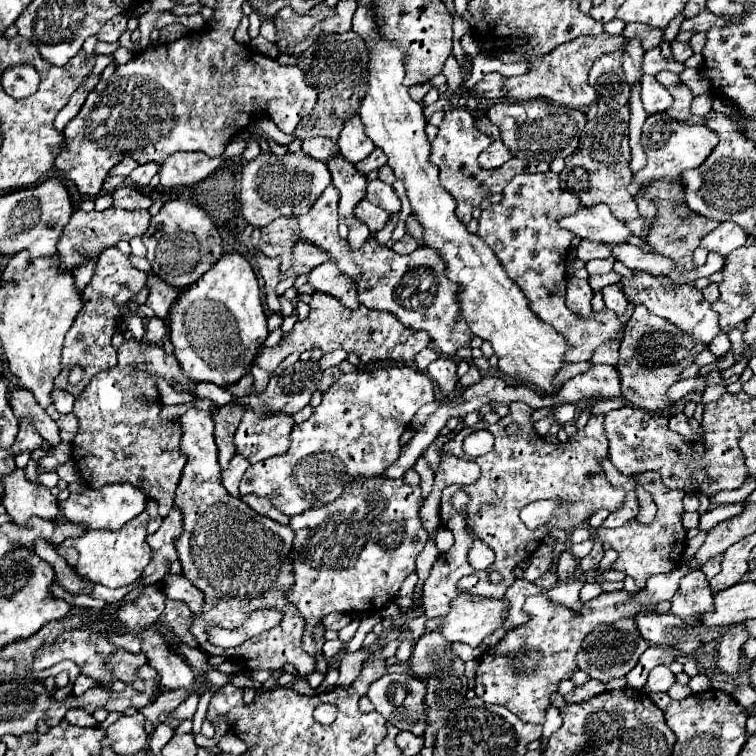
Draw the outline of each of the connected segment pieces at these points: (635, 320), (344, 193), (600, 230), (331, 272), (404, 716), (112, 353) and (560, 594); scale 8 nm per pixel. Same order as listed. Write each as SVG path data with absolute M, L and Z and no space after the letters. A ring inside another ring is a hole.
M643 305L635 307L633 317L629 319L623 335L623 343L619 347L619 363L617 369L621 373L623 397L639 409L649 413L657 413L669 409L671 403L667 401L667 389L677 383L681 371L691 365L693 355L707 349L705 345L693 343L689 335L667 323L665 319L649 313Z
M337 153L329 159L327 163L331 177L333 177L333 185L339 189L339 215L341 217L351 217L355 205L365 197L365 187L367 187L367 179L347 161L343 161L343 157Z
M603 203L595 207L581 207L573 215L559 219L559 225L583 239L597 243L625 243L629 237L625 223L615 219Z
M331 259L325 261L323 265L315 267L309 273L309 285L313 285L321 293L327 293L327 295L339 299L347 309L357 309L359 307L355 283L347 275L343 275L337 269L335 261L331 261Z
M385 673L379 681L371 683L367 697L387 723L393 723L401 731L423 735L423 681L413 679L405 673Z
M111 247L107 251L103 251L97 259L97 267L95 267L95 275L89 281L89 285L85 287L85 291L81 293L83 299L83 309L79 311L79 315L73 321L73 327L69 329L67 337L65 337L65 345L63 345L63 371L61 375L55 379L55 387L57 389L65 389L71 395L79 395L83 391L83 387L91 381L93 375L107 371L111 367L117 365L117 351L111 347L111 337L115 333L115 323L119 323L121 317L121 307L127 305L135 293L139 293L143 289L147 281L147 275L139 269L135 269L131 265L131 261L117 249ZM73 367L81 367L85 371L81 383L71 385L67 381L69 371Z
M561 581L557 583L553 589L547 591L547 595L551 597L553 603L559 603L559 605L565 605L569 609L579 609L583 603L579 599L579 591L583 587L583 581Z

